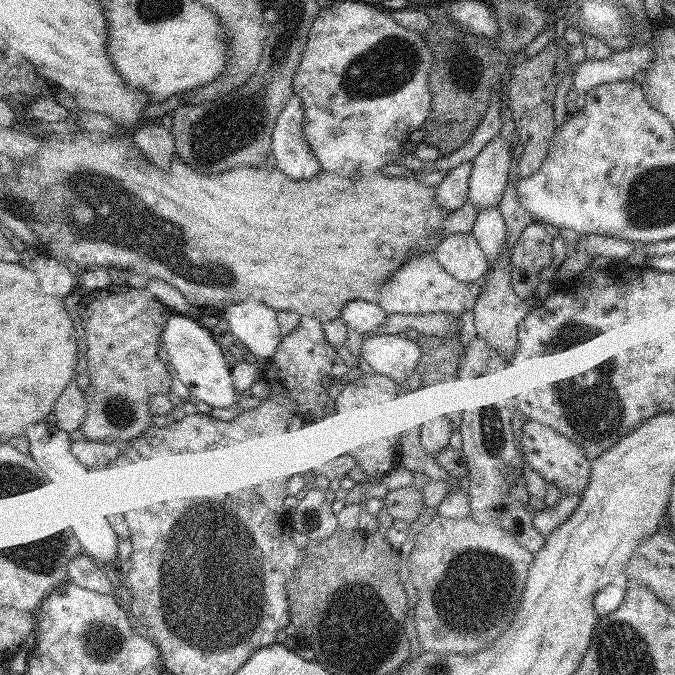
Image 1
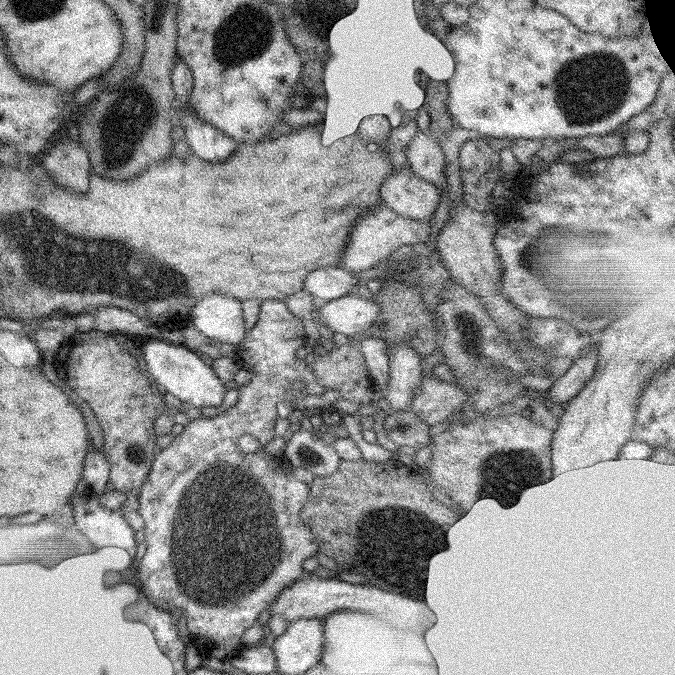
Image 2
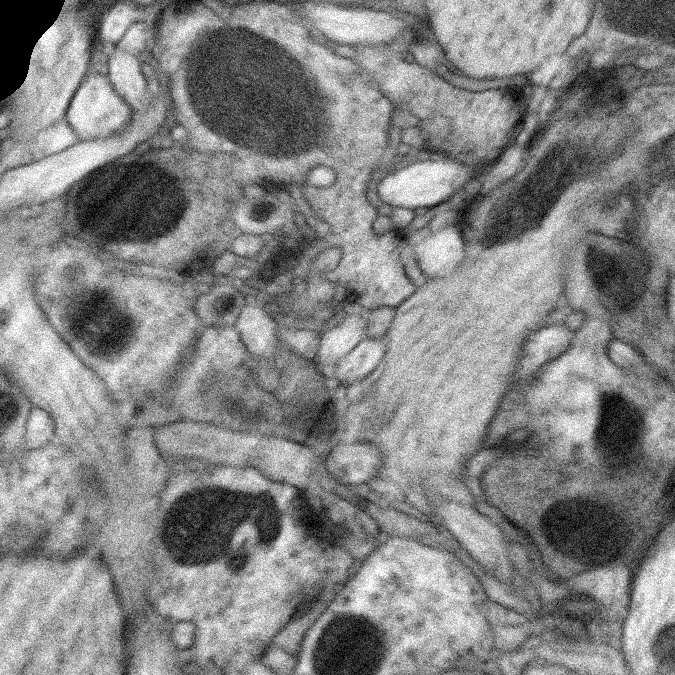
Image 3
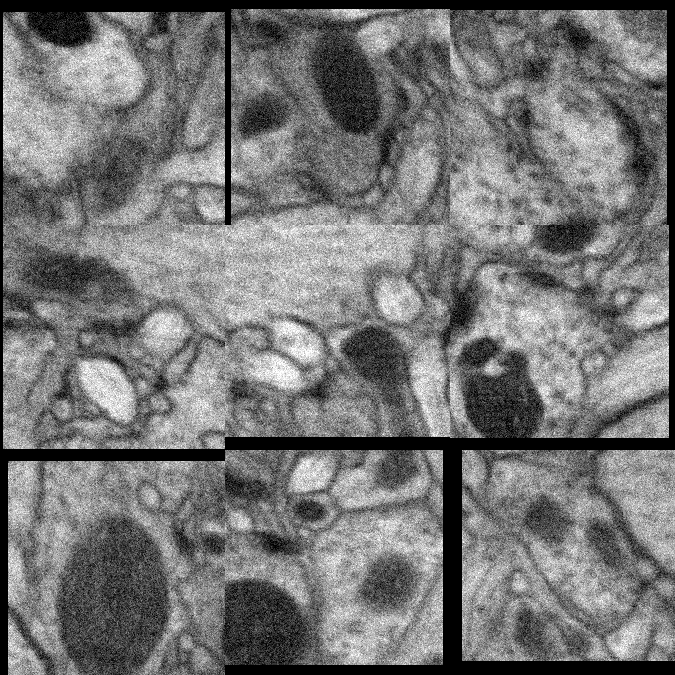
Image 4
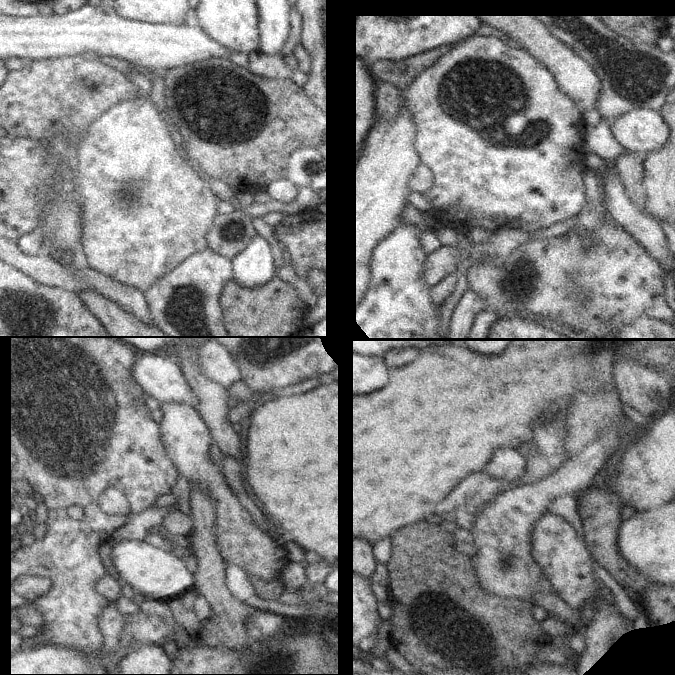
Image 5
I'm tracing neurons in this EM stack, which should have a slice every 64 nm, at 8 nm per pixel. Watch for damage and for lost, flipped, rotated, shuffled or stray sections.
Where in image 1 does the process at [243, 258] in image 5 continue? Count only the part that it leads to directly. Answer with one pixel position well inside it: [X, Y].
[435, 430]

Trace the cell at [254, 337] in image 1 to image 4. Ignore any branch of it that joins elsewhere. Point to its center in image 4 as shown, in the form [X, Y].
[163, 331]

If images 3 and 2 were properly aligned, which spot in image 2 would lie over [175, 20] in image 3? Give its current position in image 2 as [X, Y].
[219, 644]

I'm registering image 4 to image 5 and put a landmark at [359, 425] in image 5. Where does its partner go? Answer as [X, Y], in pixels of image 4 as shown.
[331, 298]

